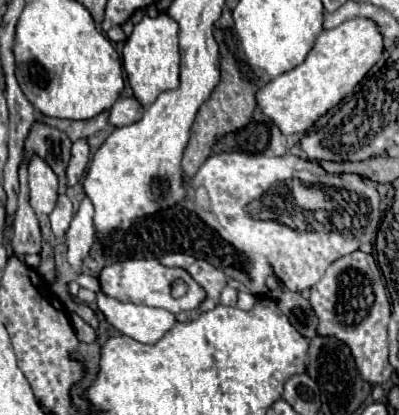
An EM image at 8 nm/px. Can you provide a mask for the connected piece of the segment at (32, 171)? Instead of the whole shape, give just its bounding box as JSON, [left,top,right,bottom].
[27,154,57,214]

